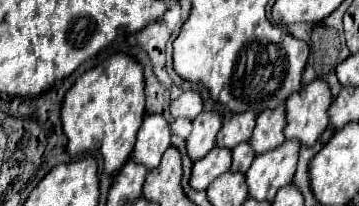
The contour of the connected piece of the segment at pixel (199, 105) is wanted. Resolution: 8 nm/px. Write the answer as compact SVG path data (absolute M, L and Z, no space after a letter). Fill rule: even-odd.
M183 92L179 94L173 102L171 102L171 114L175 118L187 118L187 120L193 120L197 114L203 112L203 100L201 100L201 94L199 92Z

